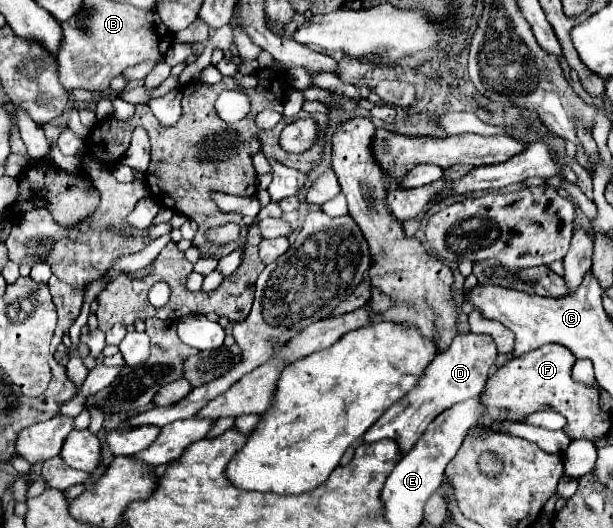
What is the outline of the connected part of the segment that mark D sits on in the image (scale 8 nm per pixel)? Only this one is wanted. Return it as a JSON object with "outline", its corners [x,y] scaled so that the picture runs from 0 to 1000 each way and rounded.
{"outline":[[[746,633],[736,659],[726,670],[713,670],[706,686],[687,708],[680,731],[661,746],[651,761],[644,761],[595,822],[592,837],[615,837],[625,830],[638,830],[651,841],[654,860],[664,860],[677,837],[687,830],[693,811],[729,773],[775,754],[791,735],[791,720],[798,712],[798,697],[811,678],[811,659],[804,640],[788,633]]]}

